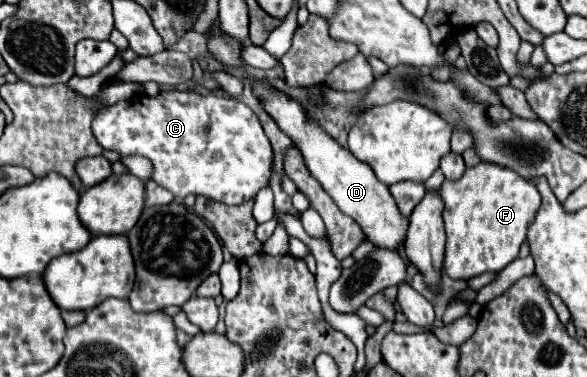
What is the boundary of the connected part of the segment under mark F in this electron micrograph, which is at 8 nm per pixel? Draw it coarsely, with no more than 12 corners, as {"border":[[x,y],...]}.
{"border":[[496,164],[440,186],[444,272],[500,272],[542,202]]}

